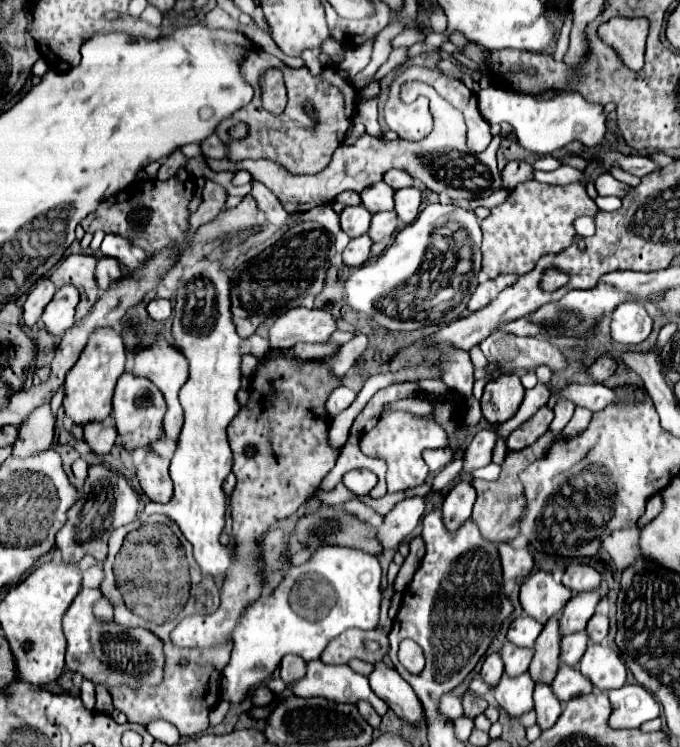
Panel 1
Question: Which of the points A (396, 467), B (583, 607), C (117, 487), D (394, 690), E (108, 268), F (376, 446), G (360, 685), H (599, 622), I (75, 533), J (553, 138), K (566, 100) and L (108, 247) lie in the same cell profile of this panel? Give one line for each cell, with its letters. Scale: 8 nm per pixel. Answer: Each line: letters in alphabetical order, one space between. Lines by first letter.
A F
B
C I
D
E
G
H
J K
L

